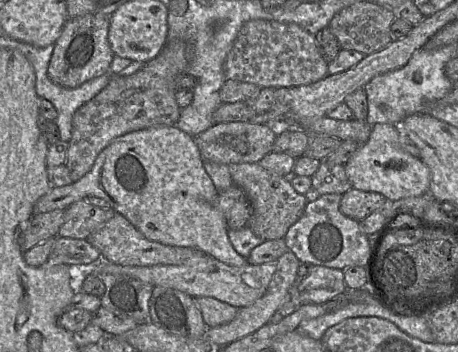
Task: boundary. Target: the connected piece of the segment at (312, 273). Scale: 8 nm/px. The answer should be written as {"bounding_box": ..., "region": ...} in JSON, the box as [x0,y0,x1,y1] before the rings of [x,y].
{"bounding_box":[298,266,346,304],"region":[[[309,266],[306,275],[298,284],[302,304],[327,302],[346,289],[343,271],[325,266]]]}

